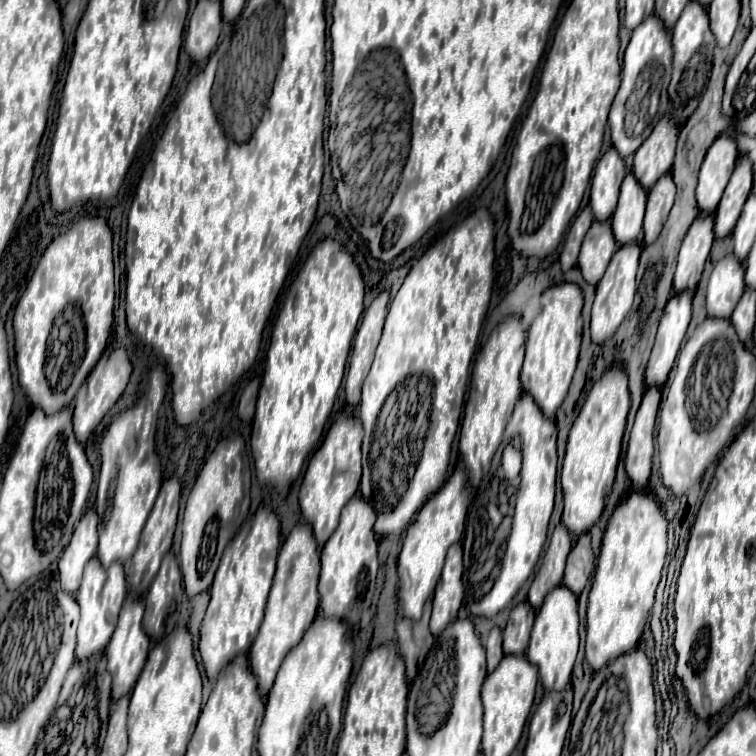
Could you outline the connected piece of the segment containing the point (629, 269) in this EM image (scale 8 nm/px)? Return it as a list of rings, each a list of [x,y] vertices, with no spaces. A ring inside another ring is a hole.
[[[628,242],[618,246],[614,252],[602,280],[596,284],[596,298],[592,304],[592,320],[590,320],[590,332],[592,332],[592,342],[602,344],[608,340],[616,328],[622,324],[624,316],[628,314],[632,306],[632,298],[636,294],[636,270],[638,270],[638,256],[640,256],[640,244],[638,242]]]

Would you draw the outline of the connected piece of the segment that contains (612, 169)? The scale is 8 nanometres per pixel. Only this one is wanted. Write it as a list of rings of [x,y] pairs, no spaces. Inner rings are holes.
[[[608,148],[596,162],[590,180],[590,208],[596,220],[608,220],[612,216],[616,208],[620,180],[624,178],[624,174],[626,174],[624,160],[618,156],[614,148]]]

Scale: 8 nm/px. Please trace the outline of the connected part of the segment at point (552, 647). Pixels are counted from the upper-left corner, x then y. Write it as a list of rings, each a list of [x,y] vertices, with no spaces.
[[[560,584],[554,590],[550,590],[542,602],[542,606],[536,612],[534,626],[530,632],[530,644],[526,650],[526,658],[538,668],[538,676],[548,692],[562,690],[566,684],[570,684],[572,666],[578,654],[578,600],[574,592]]]

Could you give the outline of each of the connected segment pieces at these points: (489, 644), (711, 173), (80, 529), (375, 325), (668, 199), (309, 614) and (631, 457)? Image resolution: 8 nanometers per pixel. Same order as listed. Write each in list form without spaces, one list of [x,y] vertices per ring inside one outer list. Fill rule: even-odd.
[[[492,628],[490,636],[486,640],[486,662],[488,662],[488,672],[492,672],[496,668],[496,664],[502,660],[504,652],[502,652],[502,630],[500,628]]]
[[[724,134],[718,136],[708,148],[698,174],[698,188],[696,188],[698,208],[704,214],[712,214],[716,210],[716,204],[720,202],[720,196],[728,184],[736,160],[738,160],[736,140],[730,136]]]
[[[88,510],[74,528],[70,544],[64,548],[58,560],[58,574],[66,592],[76,592],[84,564],[94,556],[98,546],[98,516]]]
[[[382,290],[372,300],[372,304],[366,308],[364,318],[356,330],[352,352],[350,352],[350,362],[348,362],[346,384],[344,384],[344,394],[346,394],[346,402],[350,408],[356,408],[360,402],[360,388],[362,388],[364,376],[370,370],[374,350],[382,336],[386,312],[388,312],[388,300],[390,300],[390,292]]]
[[[664,174],[650,190],[648,190],[648,202],[646,202],[646,216],[644,216],[644,244],[652,244],[674,204],[676,186],[672,182],[672,174]]]
[[[306,522],[294,526],[294,530],[284,540],[278,554],[278,568],[274,574],[274,584],[268,596],[266,614],[260,626],[260,632],[250,650],[250,664],[256,672],[258,686],[262,696],[266,698],[268,690],[274,684],[276,672],[284,660],[284,656],[300,642],[300,636],[306,632],[308,624],[312,624],[318,610],[318,576],[320,576],[320,550],[314,540],[312,528]]]
[[[650,386],[640,402],[626,450],[626,472],[636,488],[646,488],[654,452],[654,424],[660,404],[660,388]]]

